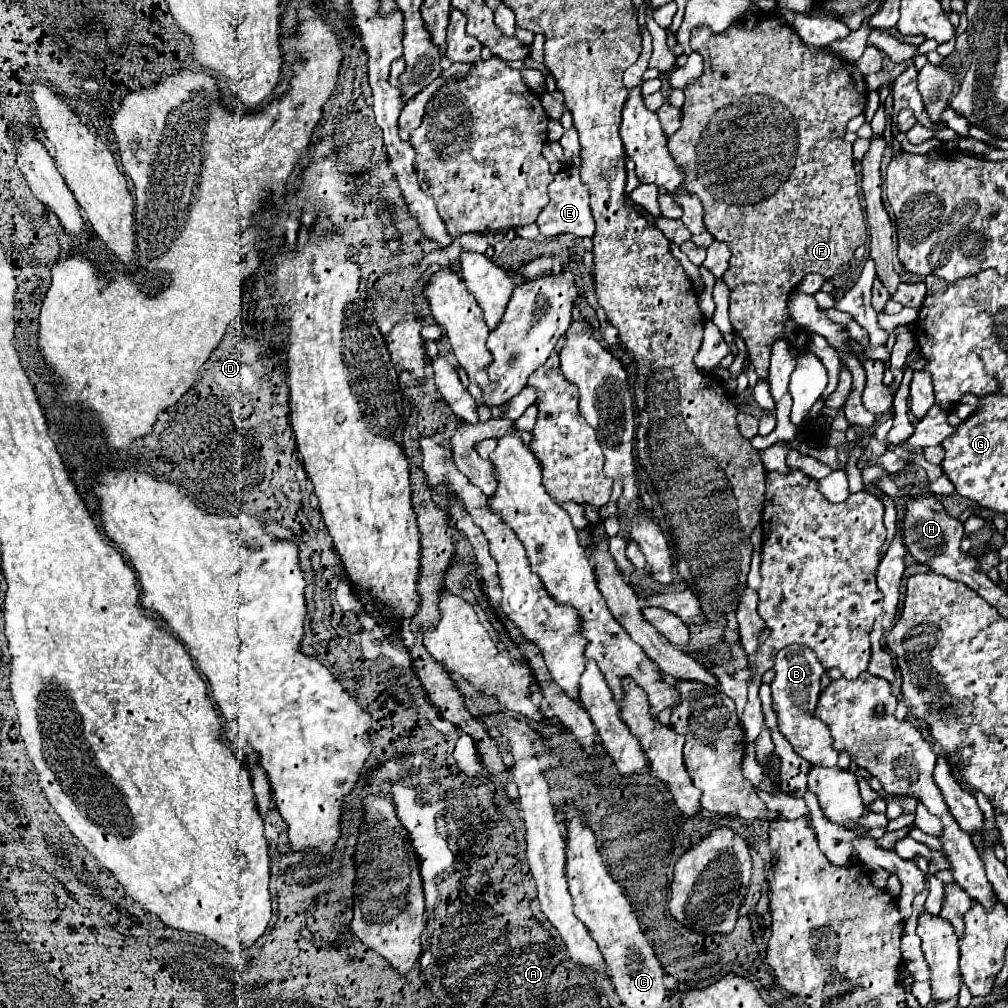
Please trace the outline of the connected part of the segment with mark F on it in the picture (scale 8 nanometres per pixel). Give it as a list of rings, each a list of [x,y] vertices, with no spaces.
[[[748,12],[744,14],[738,22],[734,22],[728,30],[722,34],[716,34],[704,26],[694,28],[690,36],[690,48],[692,52],[698,52],[704,58],[704,70],[702,76],[696,78],[692,84],[684,88],[686,102],[682,106],[682,126],[680,130],[668,138],[668,150],[674,156],[676,164],[686,172],[686,182],[684,190],[688,194],[696,194],[702,204],[704,204],[704,224],[706,230],[718,240],[728,244],[732,258],[730,258],[730,268],[724,274],[724,282],[730,288],[730,320],[734,330],[742,336],[748,348],[748,356],[752,362],[752,368],[756,370],[760,380],[768,380],[768,366],[770,366],[770,352],[772,344],[776,340],[786,340],[796,354],[804,354],[808,350],[810,334],[798,326],[790,314],[788,314],[788,296],[790,292],[802,282],[802,278],[810,272],[822,274],[824,278],[832,278],[838,270],[848,268],[854,262],[854,250],[868,240],[868,228],[866,228],[866,216],[860,208],[860,198],[858,198],[858,176],[854,168],[854,158],[852,158],[852,144],[844,140],[846,134],[846,124],[850,118],[858,116],[864,112],[866,106],[866,82],[860,70],[856,68],[854,62],[848,62],[844,58],[838,58],[830,50],[822,48],[808,48],[796,34],[796,30],[788,24],[784,24],[774,12]]]

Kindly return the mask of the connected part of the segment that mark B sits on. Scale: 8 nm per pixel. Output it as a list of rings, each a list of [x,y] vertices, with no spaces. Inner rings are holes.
[[[792,644],[788,648],[782,648],[776,654],[776,678],[770,684],[772,688],[772,700],[778,710],[778,724],[780,732],[786,736],[786,740],[792,744],[794,752],[804,758],[806,762],[814,766],[836,766],[838,764],[838,752],[832,748],[832,736],[828,726],[814,716],[818,696],[820,696],[820,676],[824,674],[824,666],[816,658],[816,654],[810,648],[804,648],[800,644]]]

